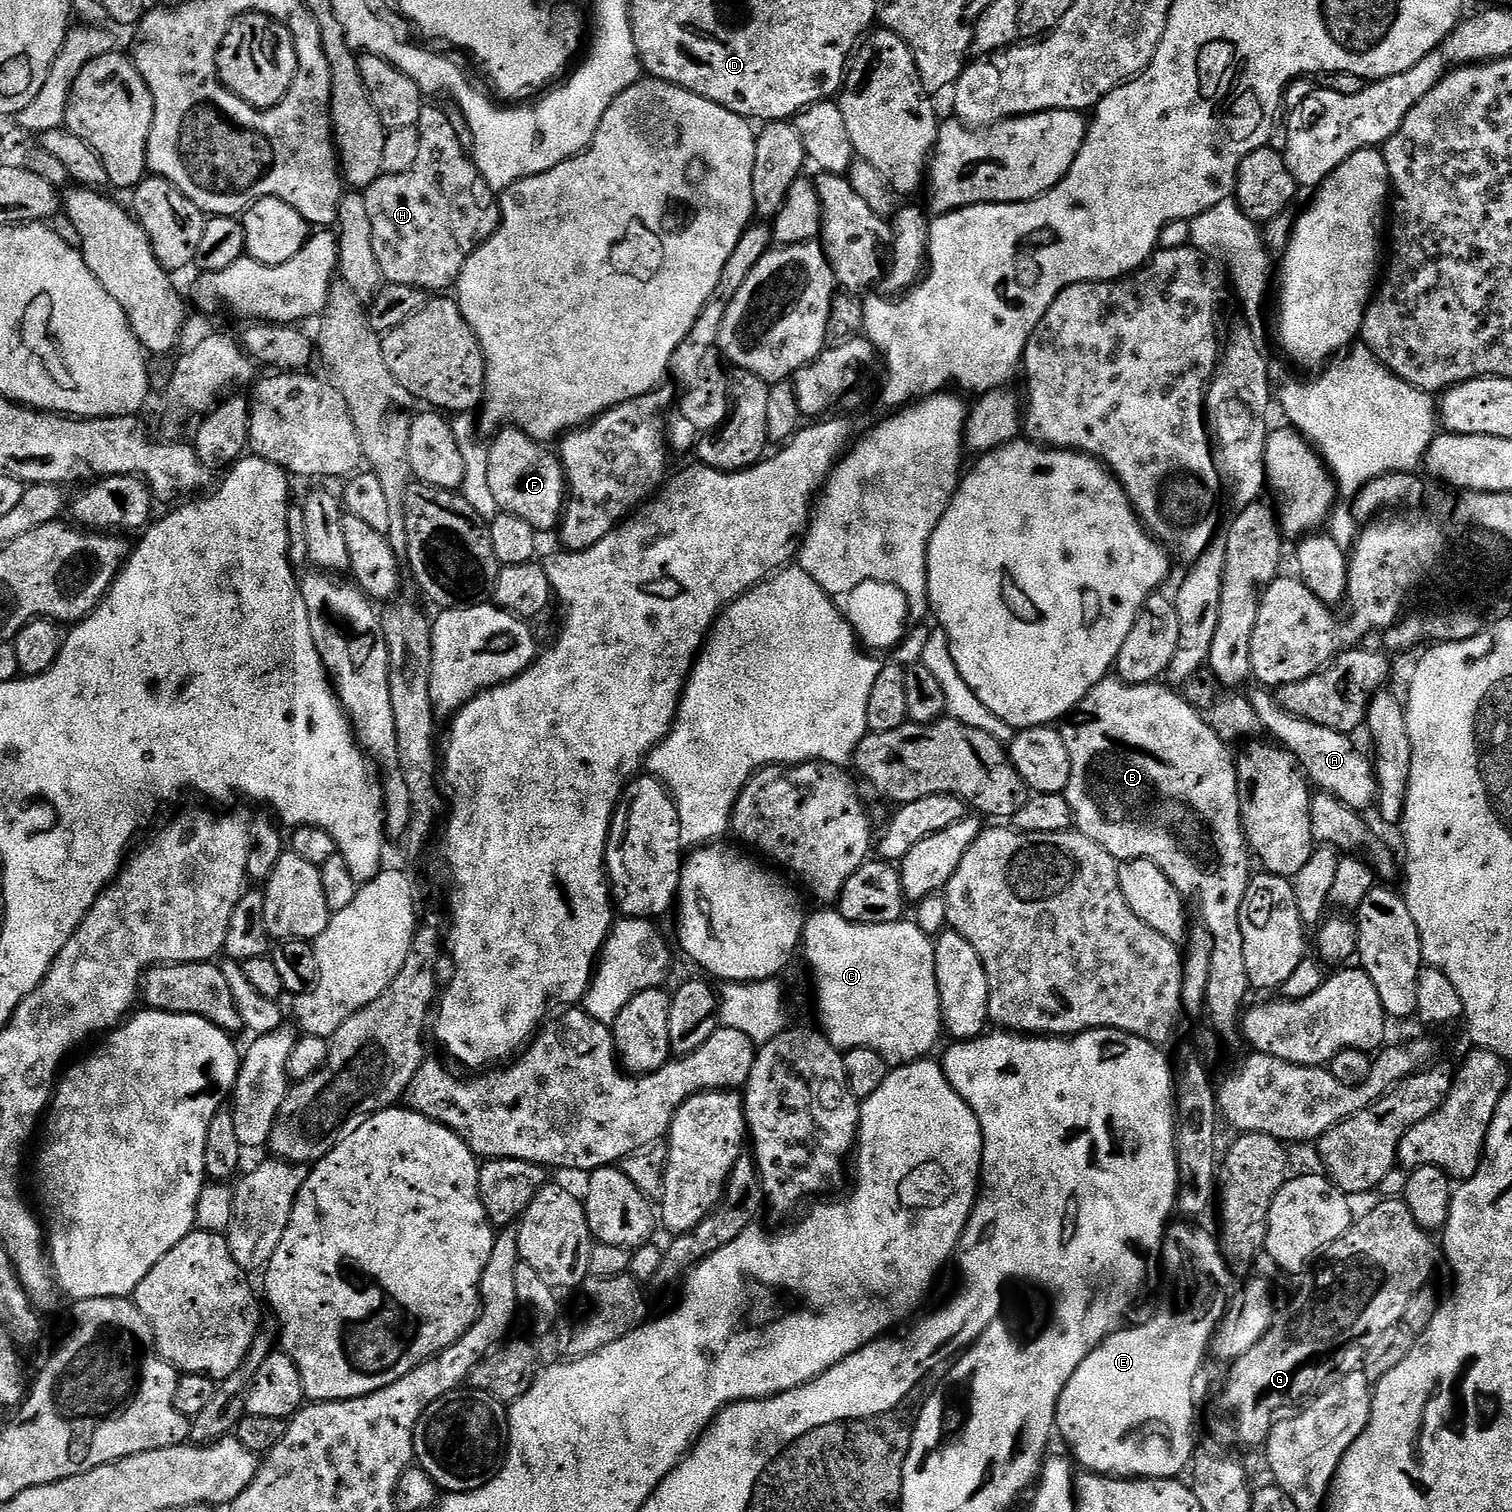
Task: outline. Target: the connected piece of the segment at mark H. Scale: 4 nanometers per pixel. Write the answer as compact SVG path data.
M425 106L418 121L420 141L414 164L401 172L382 174L371 186L363 189L366 214L370 214L370 230L374 252L385 281L428 288L448 288L455 285L464 263L479 244L483 244L500 226L500 201L497 193L476 169L469 149L459 142L443 107Z

